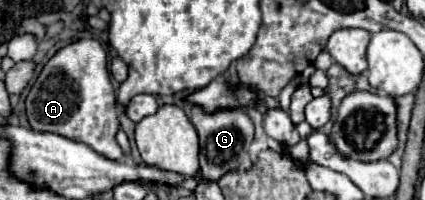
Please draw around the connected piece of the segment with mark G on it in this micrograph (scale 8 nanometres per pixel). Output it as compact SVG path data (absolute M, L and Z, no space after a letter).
M193 107L191 109L191 123L199 135L201 173L209 181L219 181L227 171L239 169L239 165L243 163L243 159L249 153L249 145L251 145L253 133L255 133L253 121L247 117L245 111L233 109L233 111L219 111L219 113L207 115L199 107Z

